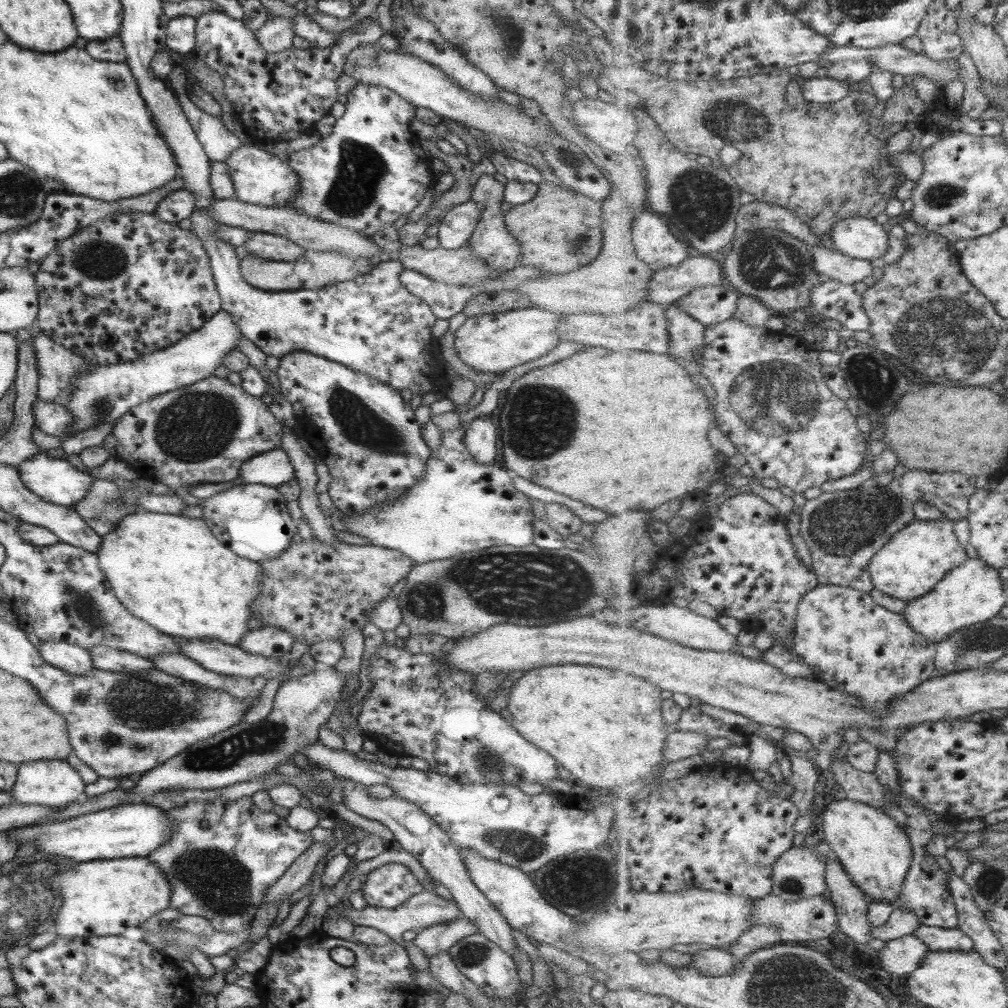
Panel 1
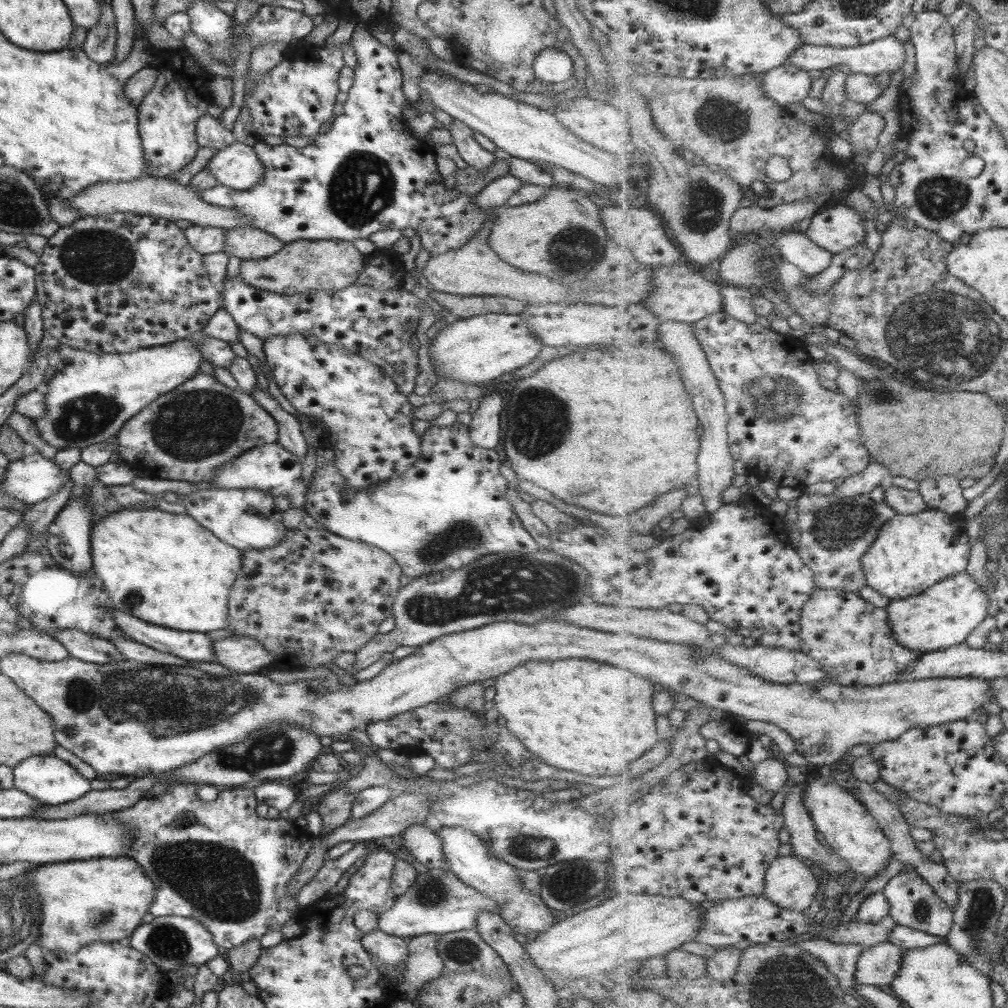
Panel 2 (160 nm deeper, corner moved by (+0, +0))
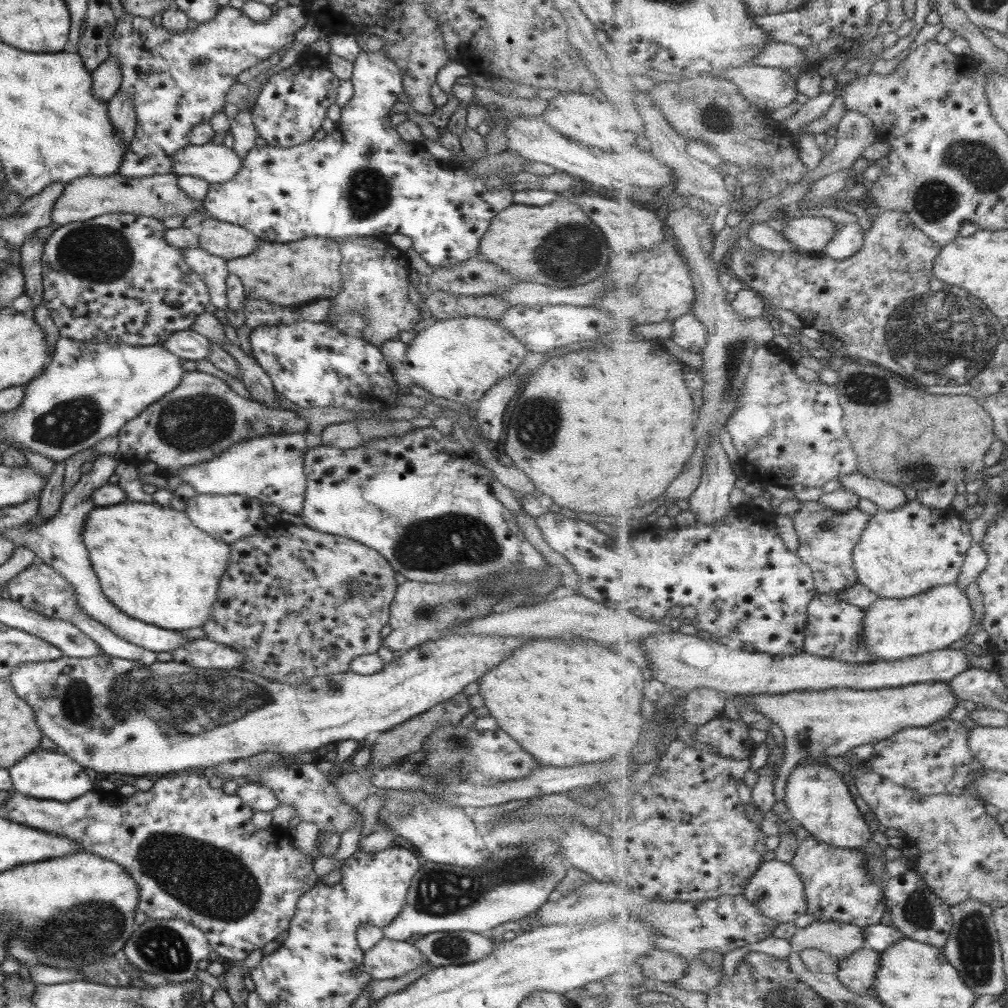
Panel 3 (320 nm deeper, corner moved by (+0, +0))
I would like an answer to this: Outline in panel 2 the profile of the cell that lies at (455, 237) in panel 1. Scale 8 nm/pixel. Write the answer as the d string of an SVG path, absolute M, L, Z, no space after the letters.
M506 175L502 180L488 183L479 193L474 196L474 201L478 204L477 210L491 210L491 208L502 208L506 200L513 196L523 182L515 176Z

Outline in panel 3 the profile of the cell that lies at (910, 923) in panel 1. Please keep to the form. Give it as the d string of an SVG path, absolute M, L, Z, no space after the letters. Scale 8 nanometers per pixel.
M813 921L789 939L795 952L818 948L841 961L866 946L863 926L839 921Z

